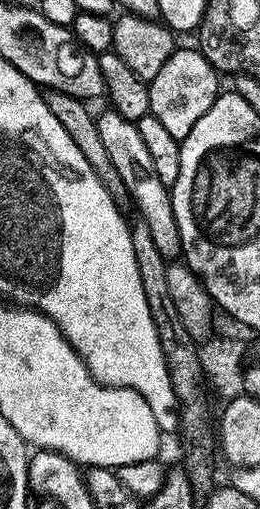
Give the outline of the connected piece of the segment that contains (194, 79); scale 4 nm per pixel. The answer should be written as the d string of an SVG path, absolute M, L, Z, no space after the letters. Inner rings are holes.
M178 48L173 51L171 60L167 60L163 72L159 72L159 76L155 76L155 80L149 83L149 113L155 116L155 120L159 120L159 124L163 124L163 128L167 128L167 132L171 132L171 136L175 136L177 142L183 143L187 136L191 136L191 132L195 132L195 124L199 124L199 120L211 112L215 100L221 97L221 82L222 75L201 55L200 49Z

